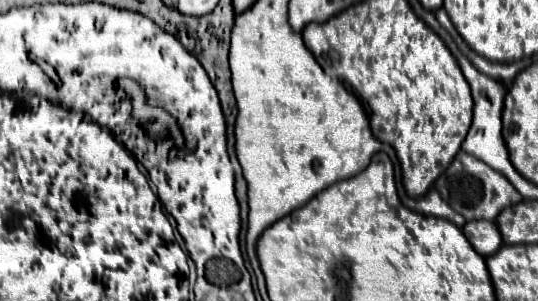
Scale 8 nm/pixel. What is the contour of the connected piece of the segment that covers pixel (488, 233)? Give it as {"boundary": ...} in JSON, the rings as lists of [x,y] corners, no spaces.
{"boundary":[[[487,220],[467,222],[463,226],[463,234],[471,242],[471,246],[481,256],[485,256],[485,258],[491,256],[491,254],[495,254],[495,250],[499,250],[501,244],[503,244],[503,240],[499,236],[499,228],[495,226],[495,222],[487,222]]]}

